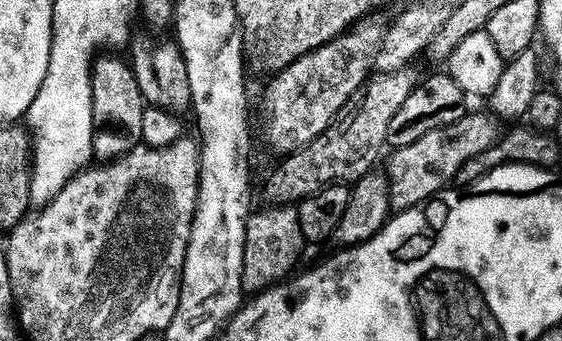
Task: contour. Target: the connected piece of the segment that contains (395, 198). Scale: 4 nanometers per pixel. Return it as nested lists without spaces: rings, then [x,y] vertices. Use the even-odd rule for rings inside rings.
[[[470,110],[456,122],[440,126],[440,130],[431,130],[429,134],[423,134],[408,146],[393,149],[389,153],[390,157],[385,157],[384,184],[388,189],[389,207],[395,213],[417,208],[425,205],[425,200],[436,195],[446,183],[449,185],[460,166],[468,162],[468,158],[476,158],[476,154],[488,150],[488,146],[492,146],[495,140],[499,139],[500,132],[494,129],[495,121],[490,120],[482,113]]]

